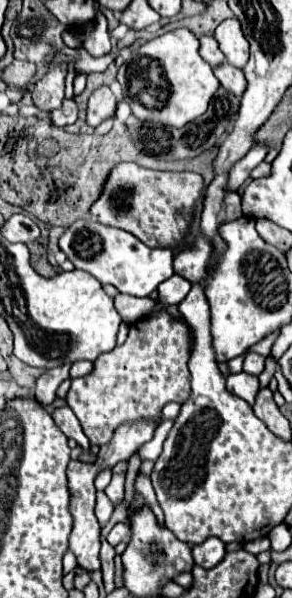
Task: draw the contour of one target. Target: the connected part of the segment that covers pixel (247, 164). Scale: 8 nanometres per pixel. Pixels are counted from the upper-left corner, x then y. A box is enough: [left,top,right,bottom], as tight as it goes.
[223,146,267,190]

